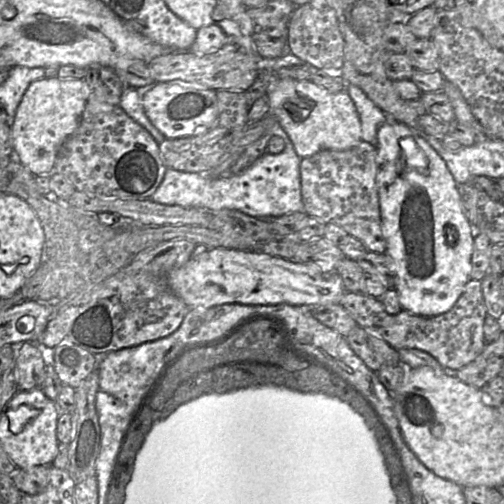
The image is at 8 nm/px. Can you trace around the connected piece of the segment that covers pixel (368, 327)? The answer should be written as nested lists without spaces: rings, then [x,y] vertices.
[[[470,280],[452,309],[434,317],[417,316],[407,310],[391,315],[385,310],[381,298],[351,292],[345,292],[338,304],[351,315],[357,326],[384,340],[396,351],[418,349],[427,352],[444,370],[452,370],[450,372],[456,372],[474,361],[486,345],[484,322],[488,314],[479,280]]]

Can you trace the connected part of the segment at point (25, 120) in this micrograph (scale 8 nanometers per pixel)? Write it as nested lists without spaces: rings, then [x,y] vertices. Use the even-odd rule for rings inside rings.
[[[43,77],[29,85],[17,108],[11,136],[13,151],[18,155],[19,162],[34,175],[50,175],[54,171],[57,153],[78,128],[89,93],[84,79]]]

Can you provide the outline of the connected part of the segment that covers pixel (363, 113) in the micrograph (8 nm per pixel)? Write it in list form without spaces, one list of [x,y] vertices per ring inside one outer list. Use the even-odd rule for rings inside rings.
[[[347,84],[346,91],[353,100],[359,114],[362,140],[376,147],[379,127],[395,120],[376,106],[360,87]]]

